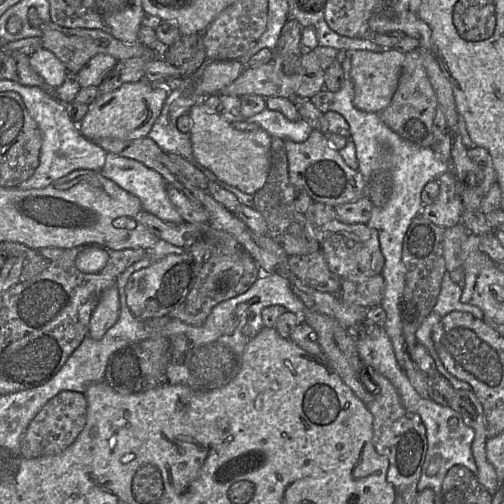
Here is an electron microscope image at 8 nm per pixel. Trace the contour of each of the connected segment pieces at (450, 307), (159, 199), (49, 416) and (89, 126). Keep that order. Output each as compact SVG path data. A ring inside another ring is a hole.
M446 271L433 312L442 317L453 311L462 311L471 313L475 318L483 320L484 314L478 307L460 301L461 294L462 286L454 283Z
M107 153L106 163L100 173L138 197L145 212L165 222L184 221L168 198L168 184L163 176L143 163L114 153Z
M62 391L48 401L30 422L21 440L21 455L26 459L57 455L72 445L85 427L87 400L84 393Z
M143 79L124 83L112 92L98 96L89 104L87 114L78 124L80 133L91 141L101 138L134 140L148 136L170 93L165 84L165 80L152 83Z

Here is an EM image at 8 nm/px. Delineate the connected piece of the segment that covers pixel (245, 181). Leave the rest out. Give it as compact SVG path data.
M203 102L194 105L189 115L192 126L189 136L193 156L215 176L246 194L255 194L266 183L271 166L272 137L262 128L240 131L233 128L222 114L208 109Z

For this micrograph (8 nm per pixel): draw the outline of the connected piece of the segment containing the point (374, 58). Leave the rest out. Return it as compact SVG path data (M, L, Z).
M396 48L384 52L356 50L352 52L351 76L354 83L354 106L364 112L380 113L392 101L402 74L406 54Z

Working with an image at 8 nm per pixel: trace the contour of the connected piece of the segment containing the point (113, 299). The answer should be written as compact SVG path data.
M116 283L102 295L100 302L94 310L90 320L88 336L94 340L103 338L118 320L120 314L119 291Z

